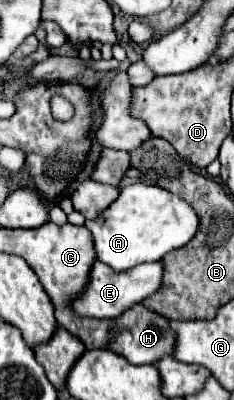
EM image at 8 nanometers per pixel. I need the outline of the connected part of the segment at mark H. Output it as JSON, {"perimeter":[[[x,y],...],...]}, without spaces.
{"perimeter":[[[143,304],[133,306],[129,312],[123,312],[117,318],[117,326],[121,328],[117,340],[113,340],[113,344],[109,344],[109,350],[125,356],[131,364],[153,364],[165,356],[173,356],[175,350],[175,334],[171,334],[169,328],[169,318],[149,310]]]}

